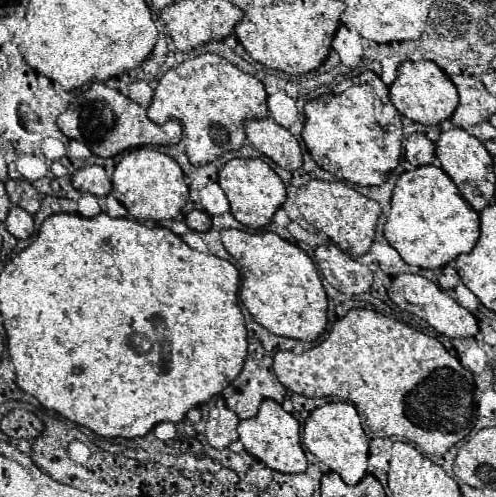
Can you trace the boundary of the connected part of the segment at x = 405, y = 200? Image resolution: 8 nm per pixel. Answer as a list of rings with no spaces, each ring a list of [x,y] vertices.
[[[423,165],[411,171],[403,171],[392,193],[390,207],[383,233],[385,239],[399,251],[401,259],[409,265],[417,265],[423,269],[439,269],[447,263],[453,263],[459,255],[469,253],[479,239],[479,213],[463,199],[451,177],[437,165]]]

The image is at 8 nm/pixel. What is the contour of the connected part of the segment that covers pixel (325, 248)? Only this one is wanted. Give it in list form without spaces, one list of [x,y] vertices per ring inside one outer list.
[[[325,241],[315,249],[315,259],[323,277],[341,293],[359,295],[373,285],[373,273],[367,265],[349,257],[333,241]]]

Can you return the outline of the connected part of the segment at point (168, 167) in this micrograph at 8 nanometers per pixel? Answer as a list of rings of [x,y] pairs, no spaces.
[[[149,147],[128,150],[115,167],[111,183],[111,195],[121,205],[125,205],[135,219],[175,219],[181,213],[183,205],[189,201],[189,189],[179,163],[173,157]]]

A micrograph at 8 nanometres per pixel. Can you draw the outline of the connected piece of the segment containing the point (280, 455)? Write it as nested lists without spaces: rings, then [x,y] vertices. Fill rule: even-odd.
[[[263,399],[261,407],[259,407],[259,415],[253,419],[243,419],[239,423],[237,433],[239,433],[239,441],[243,443],[245,451],[251,453],[253,457],[257,457],[267,467],[281,471],[281,473],[303,473],[303,471],[307,471],[307,457],[305,457],[305,451],[301,447],[299,423],[291,413],[283,411],[281,403]]]

